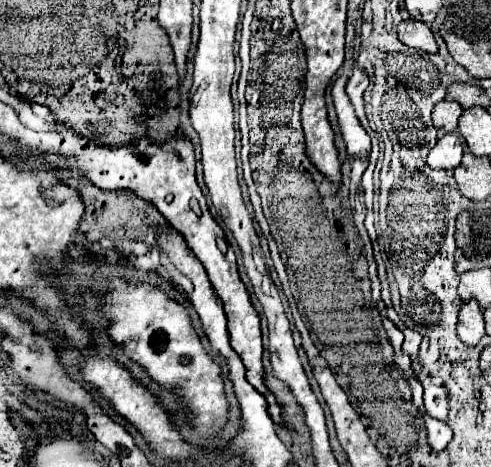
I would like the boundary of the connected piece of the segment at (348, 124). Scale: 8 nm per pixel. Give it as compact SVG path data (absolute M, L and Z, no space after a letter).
M340 75L332 87L332 99L338 113L338 125L342 131L342 139L346 143L346 151L350 157L350 199L358 197L358 185L364 169L368 167L368 151L370 151L370 137L360 125L354 115L354 107L344 93L348 77Z

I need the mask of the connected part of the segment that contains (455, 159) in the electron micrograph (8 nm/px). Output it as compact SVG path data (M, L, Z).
M456 133L444 135L438 139L434 149L428 155L428 165L432 169L456 169L460 165L462 153L464 153L464 139Z

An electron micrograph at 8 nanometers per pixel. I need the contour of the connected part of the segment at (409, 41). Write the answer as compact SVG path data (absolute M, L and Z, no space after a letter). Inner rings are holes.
M412 19L402 21L398 27L398 39L412 49L418 49L424 53L438 53L438 43L426 23L412 21Z

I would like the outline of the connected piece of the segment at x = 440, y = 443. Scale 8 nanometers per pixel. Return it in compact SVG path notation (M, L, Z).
M424 415L426 425L426 441L432 451L444 451L448 441L452 439L452 431L444 421L436 421L430 415Z

